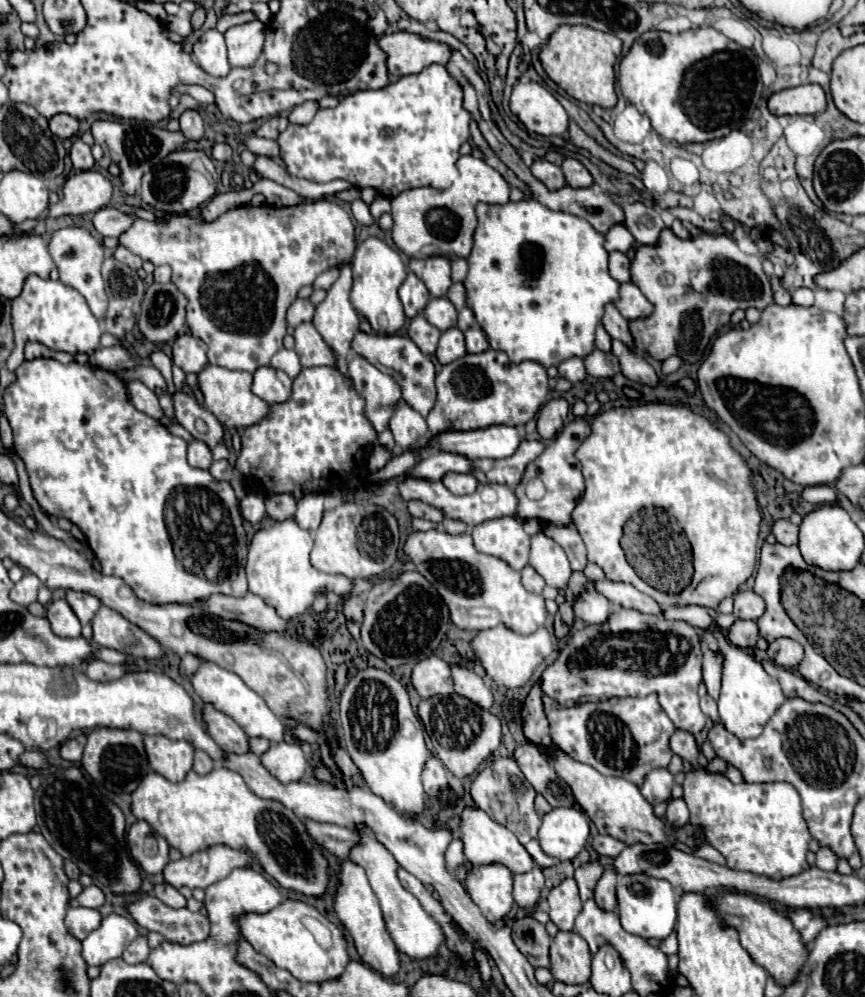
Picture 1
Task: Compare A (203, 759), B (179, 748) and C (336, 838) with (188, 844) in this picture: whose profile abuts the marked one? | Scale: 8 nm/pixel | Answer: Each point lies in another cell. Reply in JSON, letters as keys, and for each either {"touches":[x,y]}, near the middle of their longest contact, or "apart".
{"A":{"touches":[204,774]},"B":{"touches":[167,778]},"C":{"touches":[311,836]}}

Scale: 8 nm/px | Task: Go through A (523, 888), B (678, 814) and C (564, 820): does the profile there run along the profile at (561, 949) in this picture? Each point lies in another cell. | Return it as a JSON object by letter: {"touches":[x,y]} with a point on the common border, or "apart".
{"A":"apart","B":"apart","C":"apart"}

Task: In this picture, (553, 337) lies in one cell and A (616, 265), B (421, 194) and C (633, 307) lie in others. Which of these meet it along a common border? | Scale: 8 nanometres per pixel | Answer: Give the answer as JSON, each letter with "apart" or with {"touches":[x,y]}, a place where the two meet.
{"A":{"touches":[608,270]},"B":{"touches":[476,219]},"C":{"touches":[618,293]}}

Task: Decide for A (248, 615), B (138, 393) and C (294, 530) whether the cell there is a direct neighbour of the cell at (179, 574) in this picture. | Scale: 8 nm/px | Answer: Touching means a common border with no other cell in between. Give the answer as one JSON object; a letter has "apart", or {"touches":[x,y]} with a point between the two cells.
{"A":{"touches":[222,594]},"B":{"touches":[136,408]},"C":{"touches":[244,568]}}

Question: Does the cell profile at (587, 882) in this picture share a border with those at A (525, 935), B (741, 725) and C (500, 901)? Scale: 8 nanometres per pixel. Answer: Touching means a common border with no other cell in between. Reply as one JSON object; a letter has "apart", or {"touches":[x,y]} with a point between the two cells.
{"A":"apart","B":"apart","C":"apart"}

